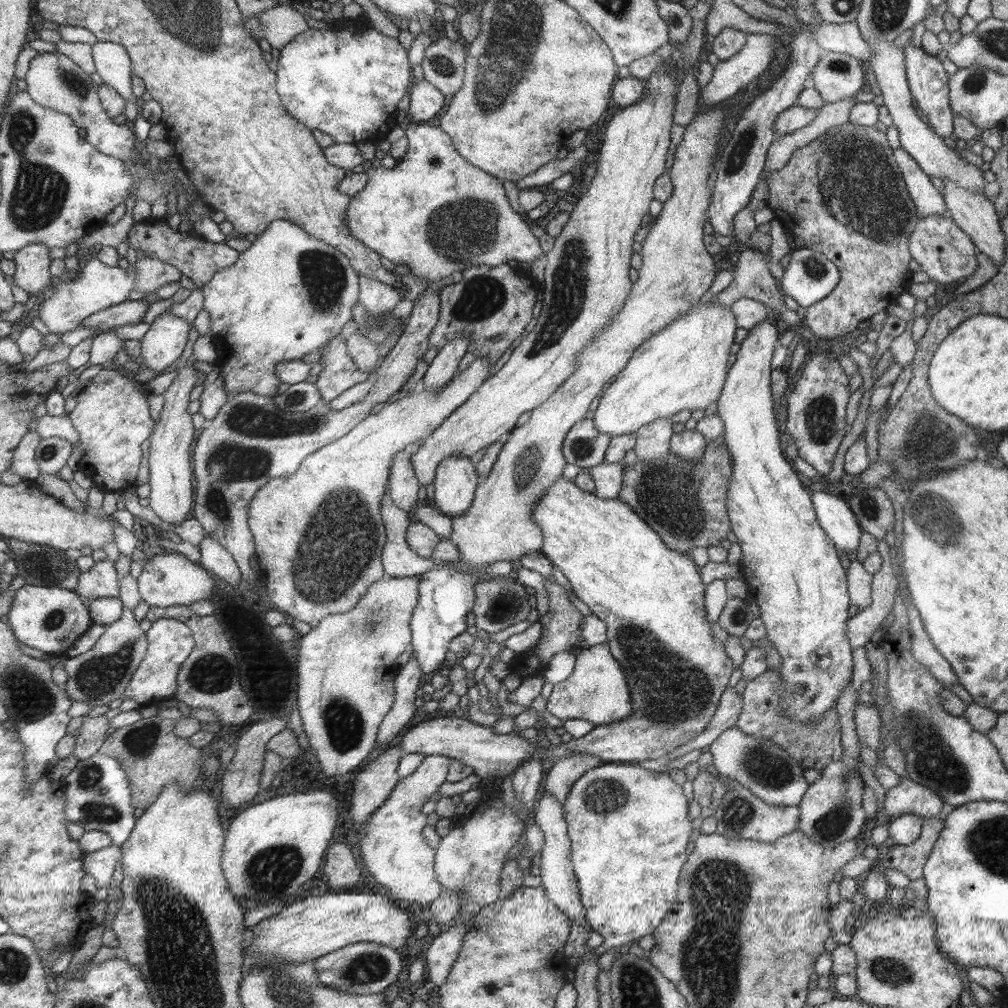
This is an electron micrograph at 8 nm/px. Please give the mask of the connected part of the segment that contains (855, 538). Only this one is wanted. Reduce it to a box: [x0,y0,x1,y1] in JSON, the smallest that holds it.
[814,492,862,550]

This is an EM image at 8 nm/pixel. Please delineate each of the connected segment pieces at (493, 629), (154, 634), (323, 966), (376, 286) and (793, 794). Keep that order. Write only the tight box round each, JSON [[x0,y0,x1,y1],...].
[[472,578,530,634],[124,618,195,706],[315,942,402,995],[359,276,403,317],[710,727,808,806]]

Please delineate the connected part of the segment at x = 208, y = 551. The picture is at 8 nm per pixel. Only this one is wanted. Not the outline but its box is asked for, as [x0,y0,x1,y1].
[199,537,242,587]

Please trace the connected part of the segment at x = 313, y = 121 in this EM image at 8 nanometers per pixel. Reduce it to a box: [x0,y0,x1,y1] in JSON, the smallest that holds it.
[276,18,412,145]

